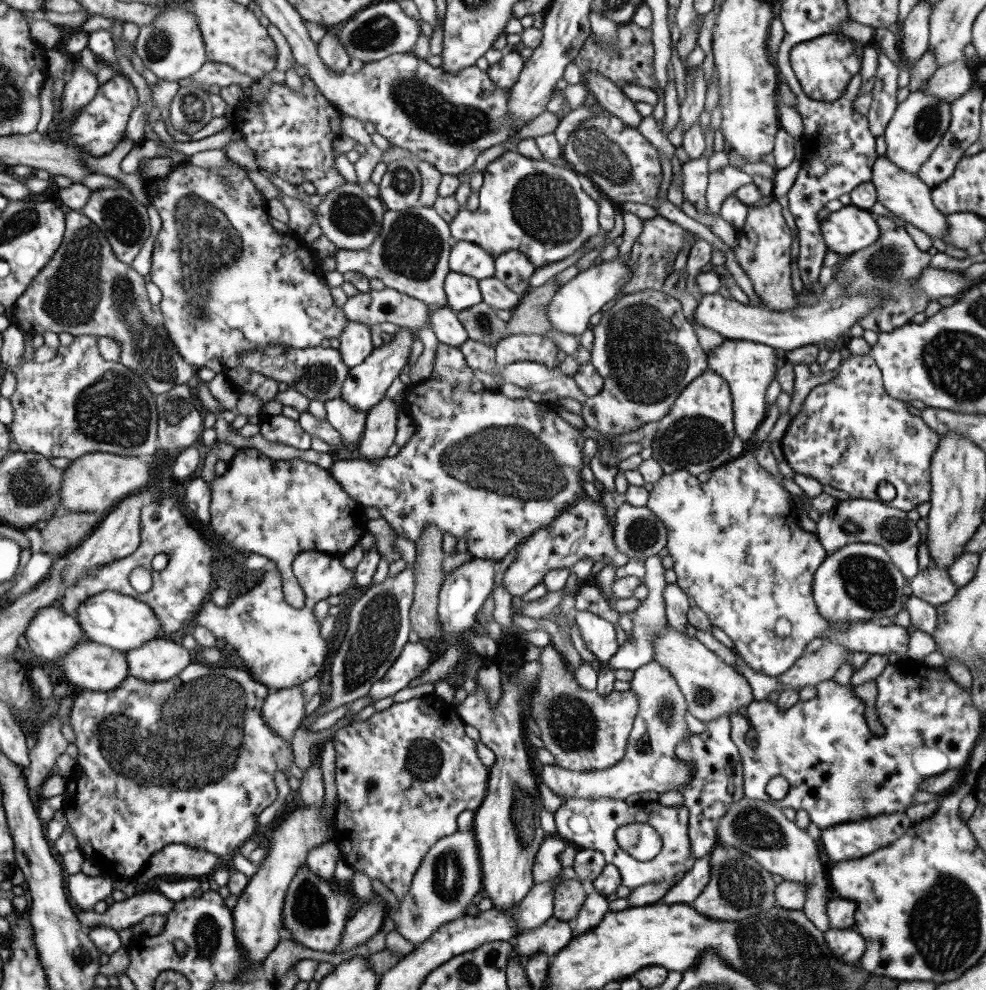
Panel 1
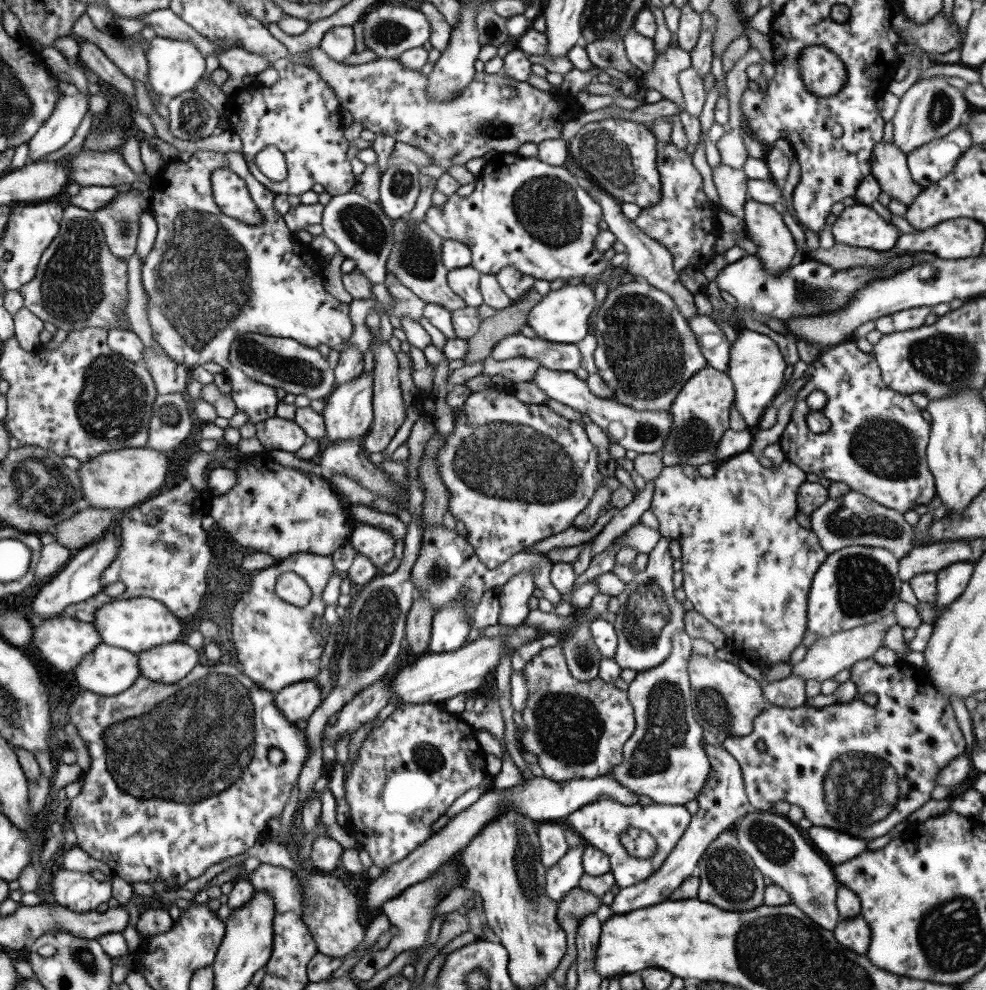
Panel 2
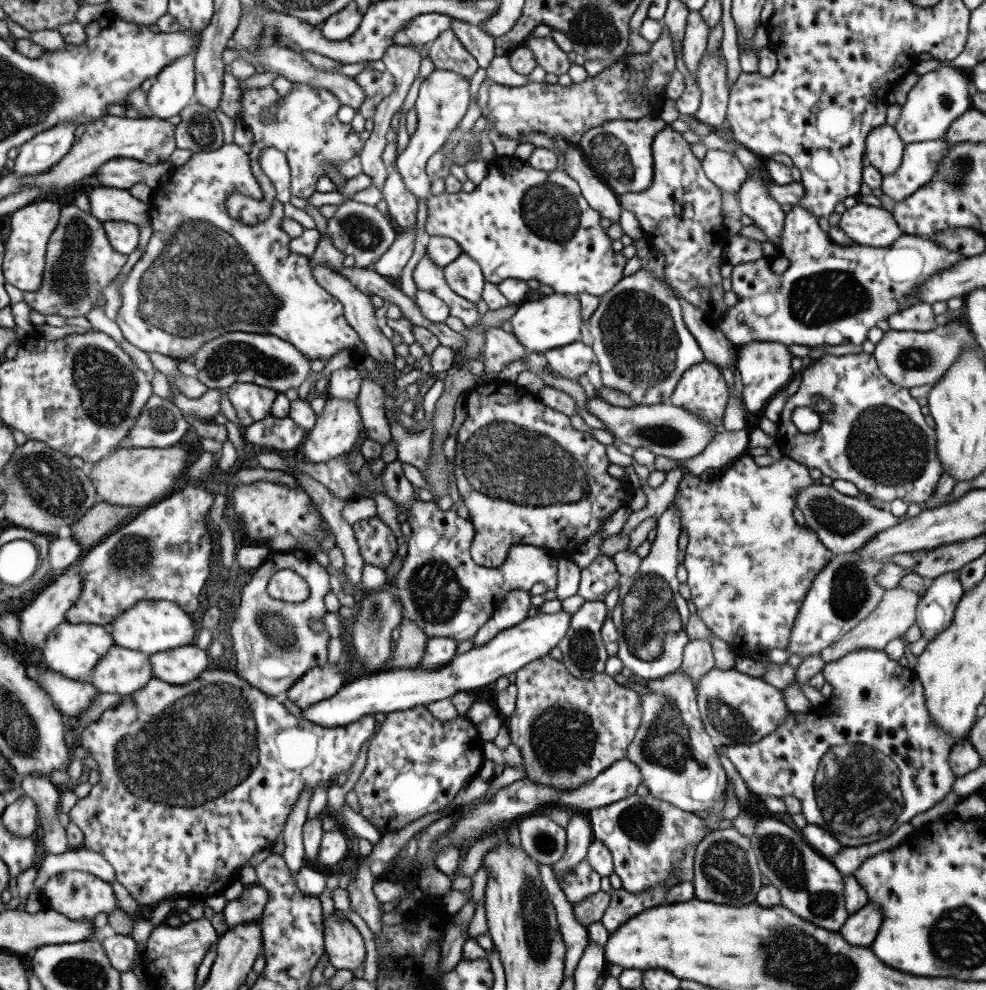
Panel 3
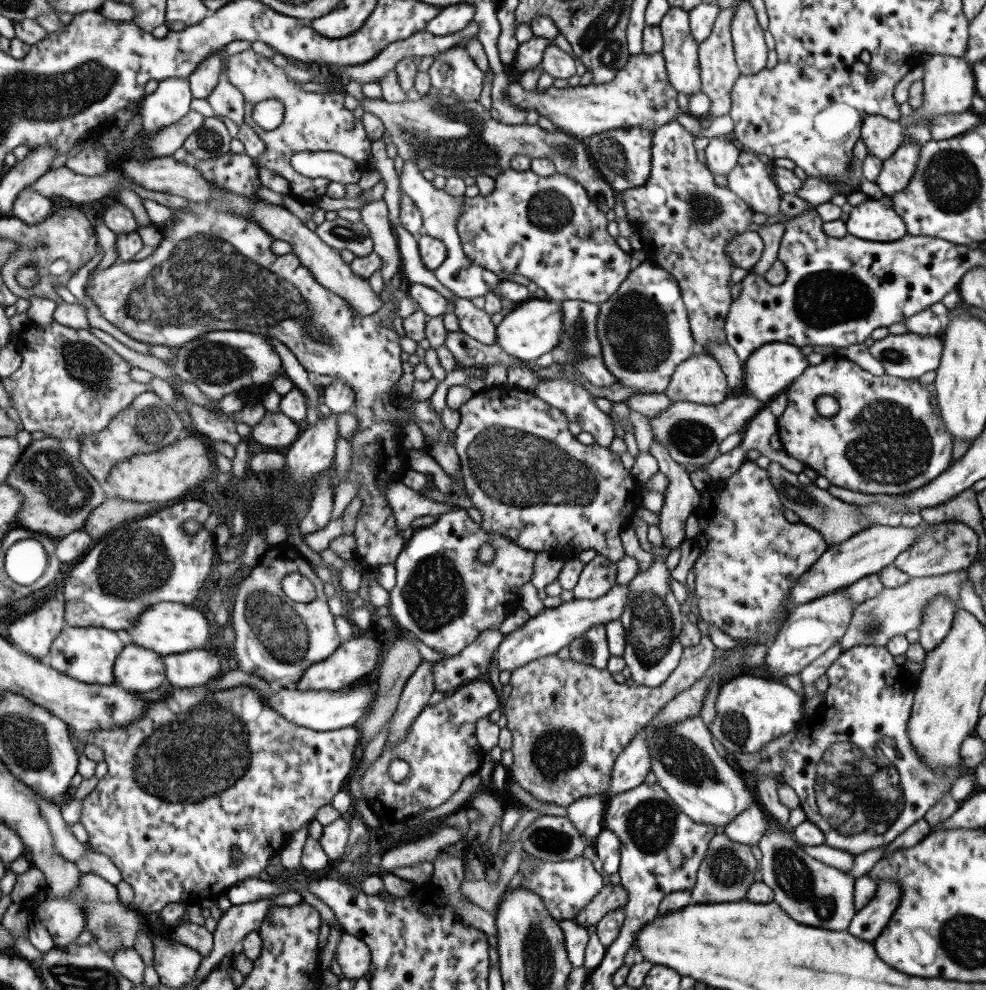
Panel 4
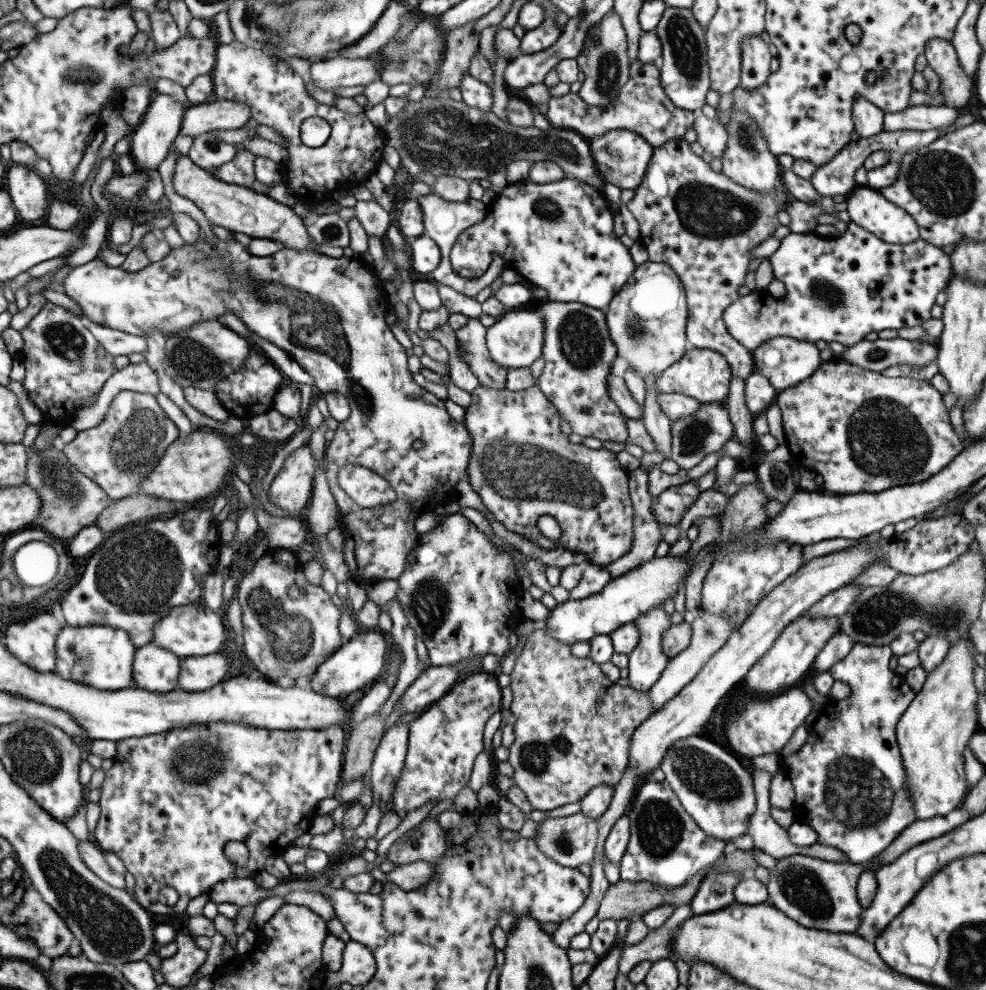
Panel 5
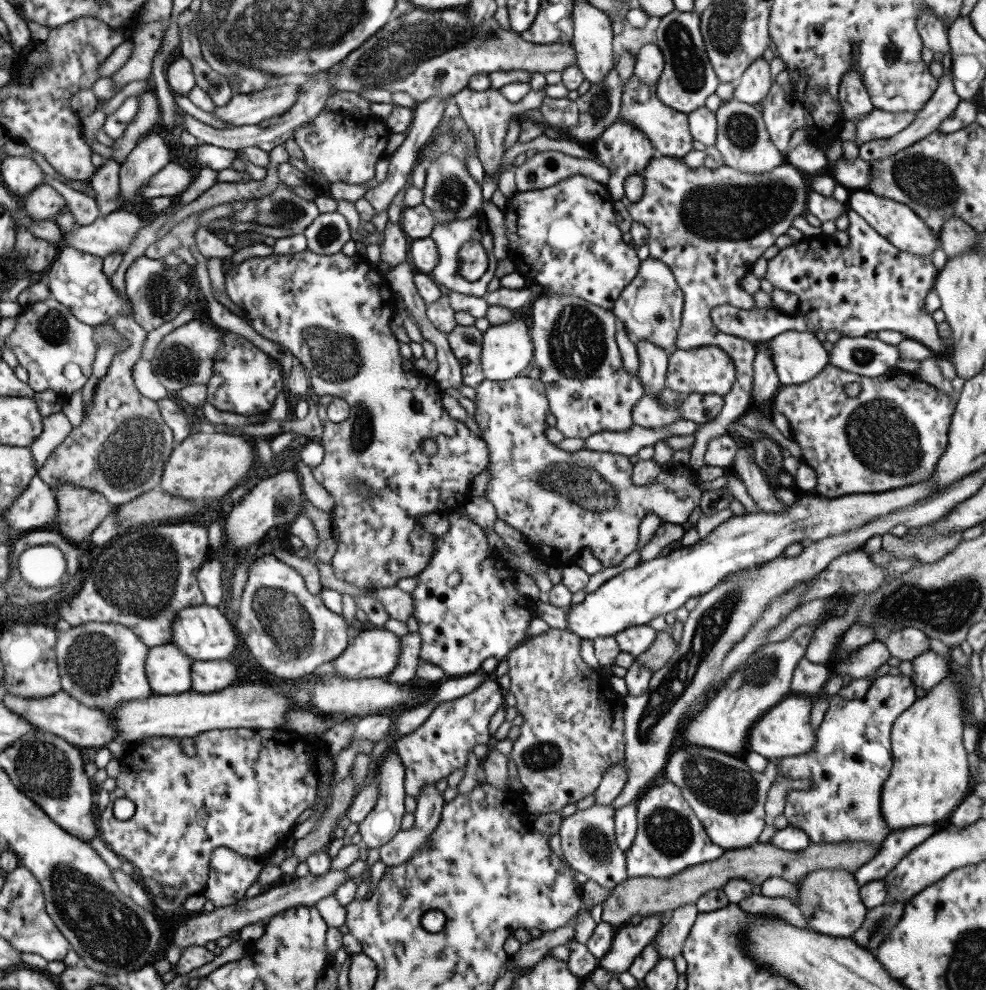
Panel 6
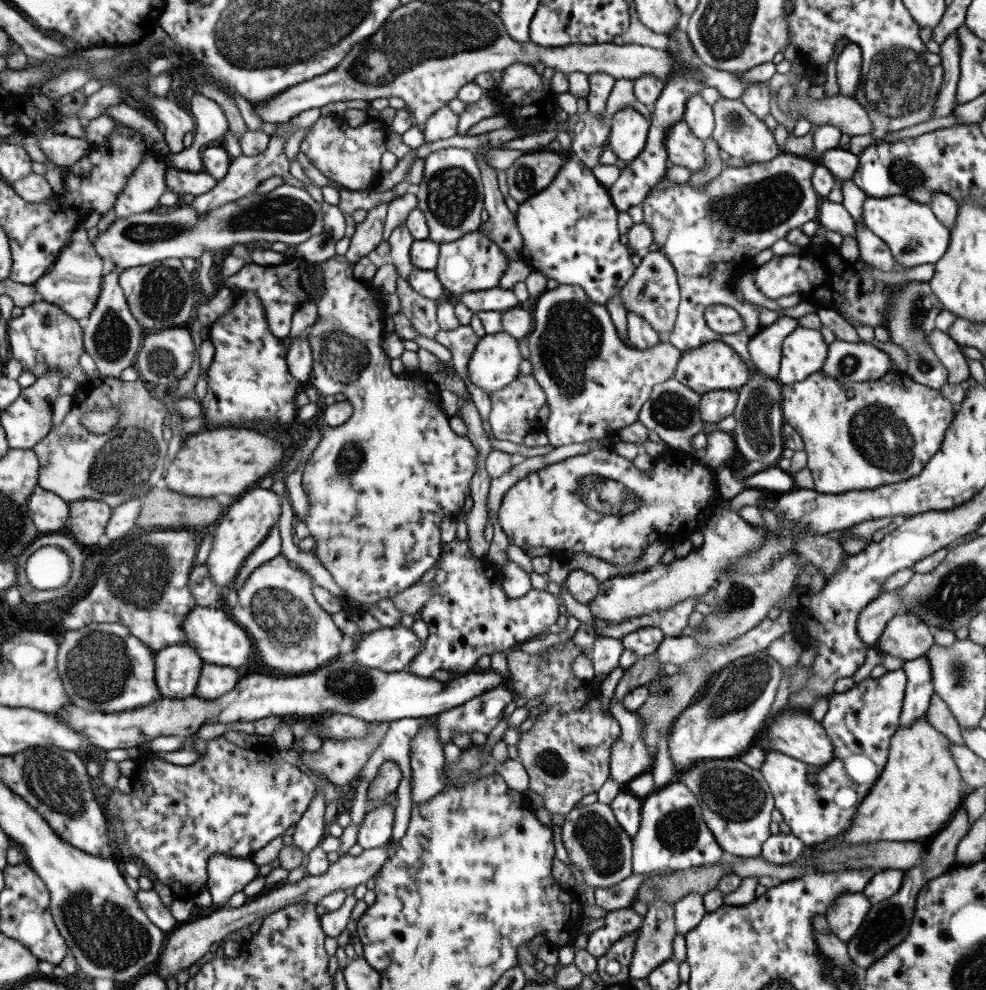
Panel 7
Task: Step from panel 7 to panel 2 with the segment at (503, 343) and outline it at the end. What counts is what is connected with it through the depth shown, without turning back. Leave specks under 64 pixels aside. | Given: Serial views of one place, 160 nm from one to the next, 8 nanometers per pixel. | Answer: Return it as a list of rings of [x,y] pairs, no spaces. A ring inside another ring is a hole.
[[[573,281],[563,284],[557,290],[550,290],[527,313],[526,324],[535,331],[537,338],[544,341],[569,344],[579,342],[587,334],[586,319],[590,318],[589,314],[596,309],[594,287],[595,285],[586,281]]]

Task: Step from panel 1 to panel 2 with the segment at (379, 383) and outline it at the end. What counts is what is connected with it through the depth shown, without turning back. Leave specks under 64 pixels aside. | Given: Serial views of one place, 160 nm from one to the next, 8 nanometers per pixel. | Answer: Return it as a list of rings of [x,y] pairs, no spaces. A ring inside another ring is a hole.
[[[361,371],[355,378],[339,383],[325,398],[321,416],[323,417],[326,438],[320,440],[320,448],[325,448],[337,441],[350,441],[361,438],[372,421],[372,388],[371,371]]]

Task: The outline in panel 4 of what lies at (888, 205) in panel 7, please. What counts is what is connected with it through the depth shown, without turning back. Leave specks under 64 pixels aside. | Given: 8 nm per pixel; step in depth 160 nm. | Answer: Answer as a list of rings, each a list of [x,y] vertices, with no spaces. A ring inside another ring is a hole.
[[[867,198],[852,206],[844,222],[847,234],[873,242],[893,242],[905,236],[905,223],[891,208]]]

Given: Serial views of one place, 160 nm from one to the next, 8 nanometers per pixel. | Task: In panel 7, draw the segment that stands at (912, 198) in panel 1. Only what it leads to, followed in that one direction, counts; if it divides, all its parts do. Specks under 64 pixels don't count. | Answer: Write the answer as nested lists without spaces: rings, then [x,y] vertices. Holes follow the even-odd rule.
[[[852,43],[845,44],[835,60],[835,76],[839,95],[854,99],[855,89],[861,76],[861,56],[859,48]]]

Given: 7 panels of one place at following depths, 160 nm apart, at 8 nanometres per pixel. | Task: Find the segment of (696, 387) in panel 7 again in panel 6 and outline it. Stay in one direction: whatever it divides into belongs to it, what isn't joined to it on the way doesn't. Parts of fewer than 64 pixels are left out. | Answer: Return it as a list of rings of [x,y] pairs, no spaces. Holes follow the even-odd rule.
[[[699,346],[697,349],[675,349],[668,356],[664,386],[682,394],[718,394],[725,396],[735,382],[731,359],[717,346]]]

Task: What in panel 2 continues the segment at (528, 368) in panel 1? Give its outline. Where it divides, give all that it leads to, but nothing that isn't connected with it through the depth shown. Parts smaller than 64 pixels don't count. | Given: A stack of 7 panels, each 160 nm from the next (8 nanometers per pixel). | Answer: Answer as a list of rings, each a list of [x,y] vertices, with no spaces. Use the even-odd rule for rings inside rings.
[[[539,367],[530,381],[536,384],[549,399],[565,404],[579,414],[586,414],[605,432],[610,443],[621,445],[621,448],[625,450],[633,450],[638,454],[659,454],[664,438],[671,432],[672,420],[667,410],[633,410],[630,406],[625,406],[613,398],[604,399],[593,396],[585,381],[575,377],[572,372]]]

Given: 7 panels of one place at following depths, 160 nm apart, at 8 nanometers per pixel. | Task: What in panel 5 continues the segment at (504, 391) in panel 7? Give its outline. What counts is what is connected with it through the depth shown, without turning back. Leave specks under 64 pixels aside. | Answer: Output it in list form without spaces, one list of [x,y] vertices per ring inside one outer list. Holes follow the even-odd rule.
[[[534,384],[525,390],[507,390],[505,388],[491,388],[490,386],[478,385],[475,390],[470,392],[470,404],[464,408],[462,425],[471,437],[471,450],[469,460],[466,466],[465,474],[467,475],[466,481],[470,484],[473,492],[481,499],[486,509],[493,514],[495,521],[500,522],[507,531],[517,534],[527,542],[533,543],[535,546],[540,547],[542,550],[553,550],[555,542],[548,540],[542,536],[536,528],[537,519],[543,515],[549,515],[555,519],[559,524],[561,534],[559,537],[559,546],[563,550],[569,550],[571,554],[585,554],[588,556],[587,561],[596,565],[606,566],[623,555],[627,554],[631,548],[633,540],[633,508],[630,497],[628,495],[628,471],[619,465],[615,458],[615,454],[605,448],[591,449],[587,448],[581,443],[573,444],[569,439],[559,431],[559,415],[556,408],[545,398],[545,395]],[[695,482],[668,486],[656,497],[654,519],[659,524],[676,526],[687,508],[697,500],[699,493]]]

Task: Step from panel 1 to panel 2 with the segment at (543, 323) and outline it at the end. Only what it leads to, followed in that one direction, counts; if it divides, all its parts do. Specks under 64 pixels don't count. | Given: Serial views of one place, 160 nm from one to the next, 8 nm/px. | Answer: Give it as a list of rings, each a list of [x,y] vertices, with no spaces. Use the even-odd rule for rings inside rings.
[[[531,290],[526,292],[523,300],[513,302],[511,306],[507,306],[499,310],[479,323],[477,332],[468,338],[468,353],[461,358],[464,364],[473,364],[479,360],[484,360],[490,356],[491,349],[506,336],[519,333],[521,326],[525,326],[527,322],[527,313],[531,308],[539,303],[542,296]]]

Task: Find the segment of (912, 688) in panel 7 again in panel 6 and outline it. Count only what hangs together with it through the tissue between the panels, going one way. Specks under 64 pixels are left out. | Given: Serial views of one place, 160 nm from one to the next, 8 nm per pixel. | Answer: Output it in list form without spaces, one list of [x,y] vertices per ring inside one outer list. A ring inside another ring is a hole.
[[[930,649],[916,656],[911,664],[911,682],[914,687],[919,686],[925,692],[932,689],[949,672],[943,657]]]

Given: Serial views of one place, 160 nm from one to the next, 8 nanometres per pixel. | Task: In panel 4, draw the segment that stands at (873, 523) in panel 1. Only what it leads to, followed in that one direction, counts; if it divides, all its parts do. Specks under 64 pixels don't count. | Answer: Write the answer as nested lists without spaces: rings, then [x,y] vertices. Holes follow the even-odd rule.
[[[771,462],[765,468],[769,473],[771,484],[778,494],[779,502],[784,509],[791,510],[803,525],[813,528],[821,537],[827,548],[843,543],[861,530],[861,516],[852,504],[845,504],[839,498],[832,496],[827,489],[821,489],[815,484],[805,485],[797,481],[796,474],[783,469],[779,463]]]

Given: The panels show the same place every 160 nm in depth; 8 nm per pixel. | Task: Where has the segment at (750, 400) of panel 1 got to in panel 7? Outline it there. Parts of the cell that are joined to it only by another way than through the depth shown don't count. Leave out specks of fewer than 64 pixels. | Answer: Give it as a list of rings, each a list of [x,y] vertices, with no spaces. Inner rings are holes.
[[[794,328],[783,339],[776,380],[781,385],[799,382],[822,368],[828,344],[819,330]]]

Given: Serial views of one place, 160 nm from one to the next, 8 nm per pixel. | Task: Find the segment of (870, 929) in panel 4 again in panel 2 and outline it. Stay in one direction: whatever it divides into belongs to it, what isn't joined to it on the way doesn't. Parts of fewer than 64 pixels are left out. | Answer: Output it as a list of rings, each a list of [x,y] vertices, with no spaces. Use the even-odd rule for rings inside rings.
[[[860,915],[840,920],[832,933],[839,944],[854,951],[855,954],[865,954],[870,941],[870,930]]]

